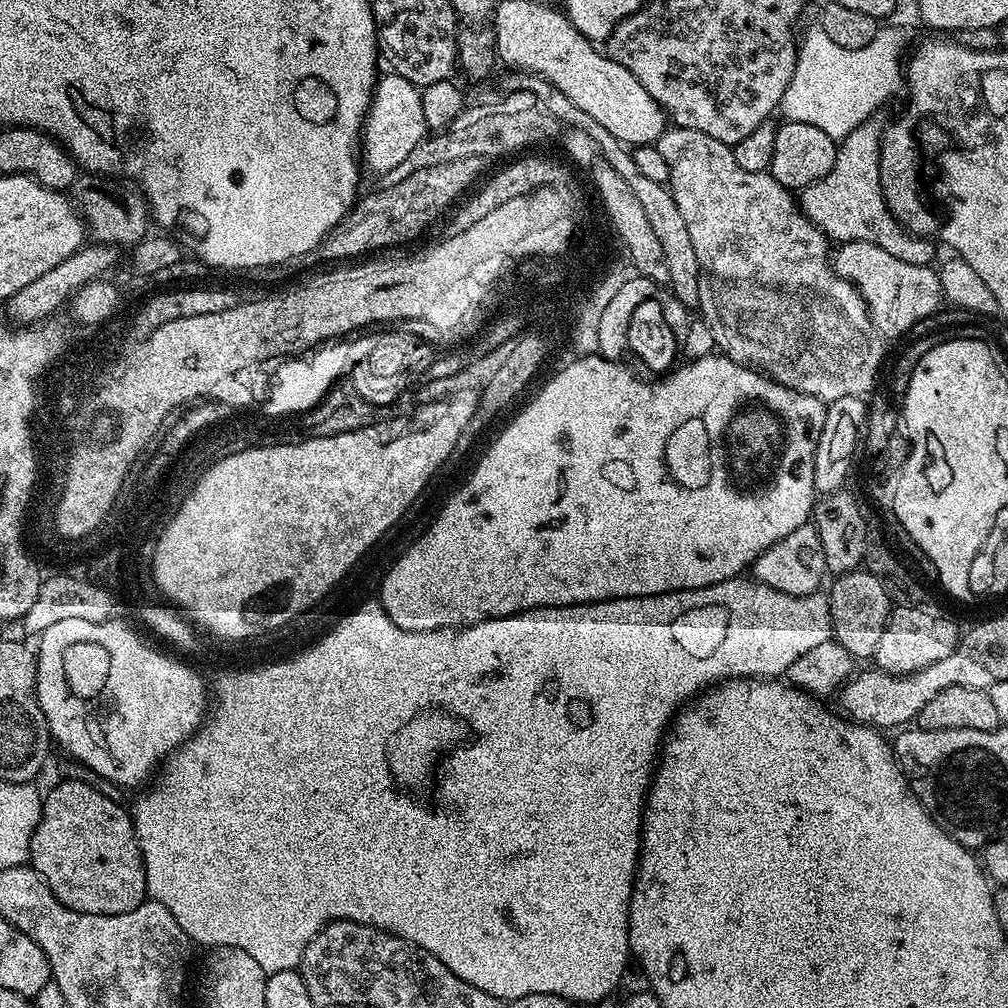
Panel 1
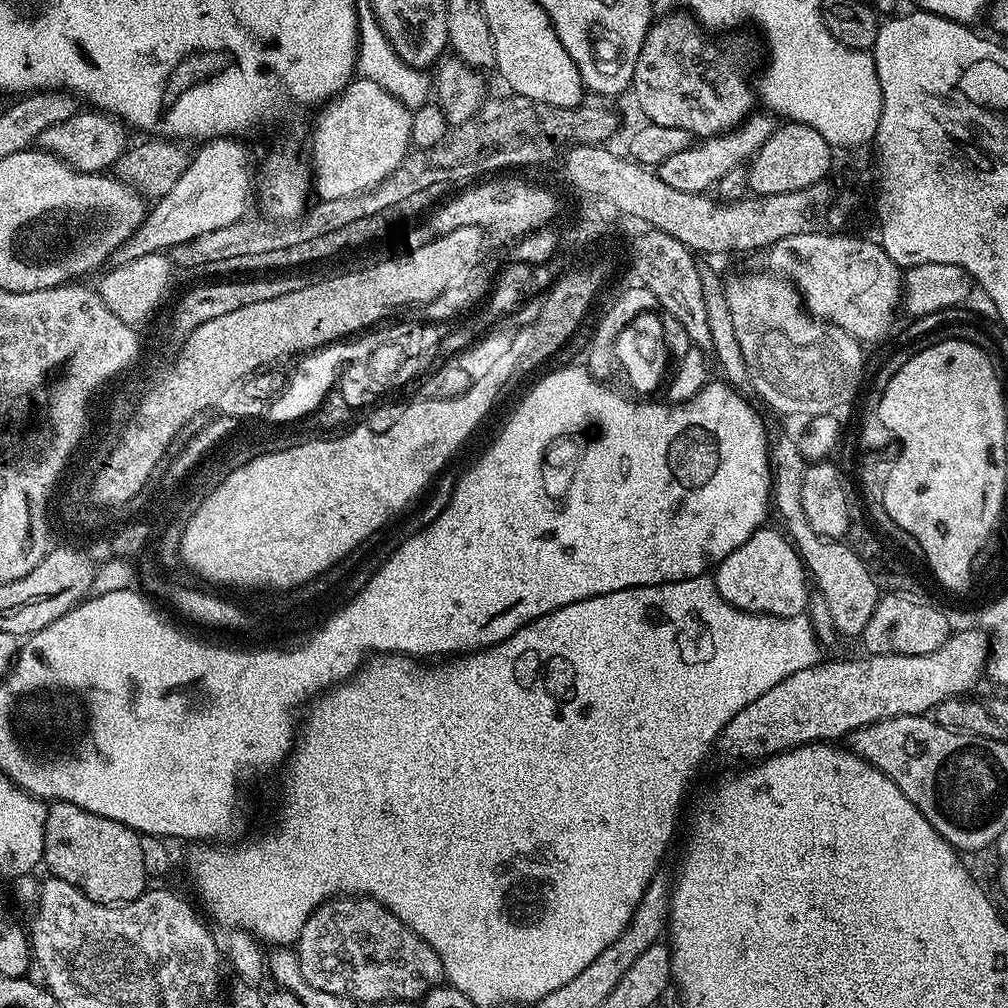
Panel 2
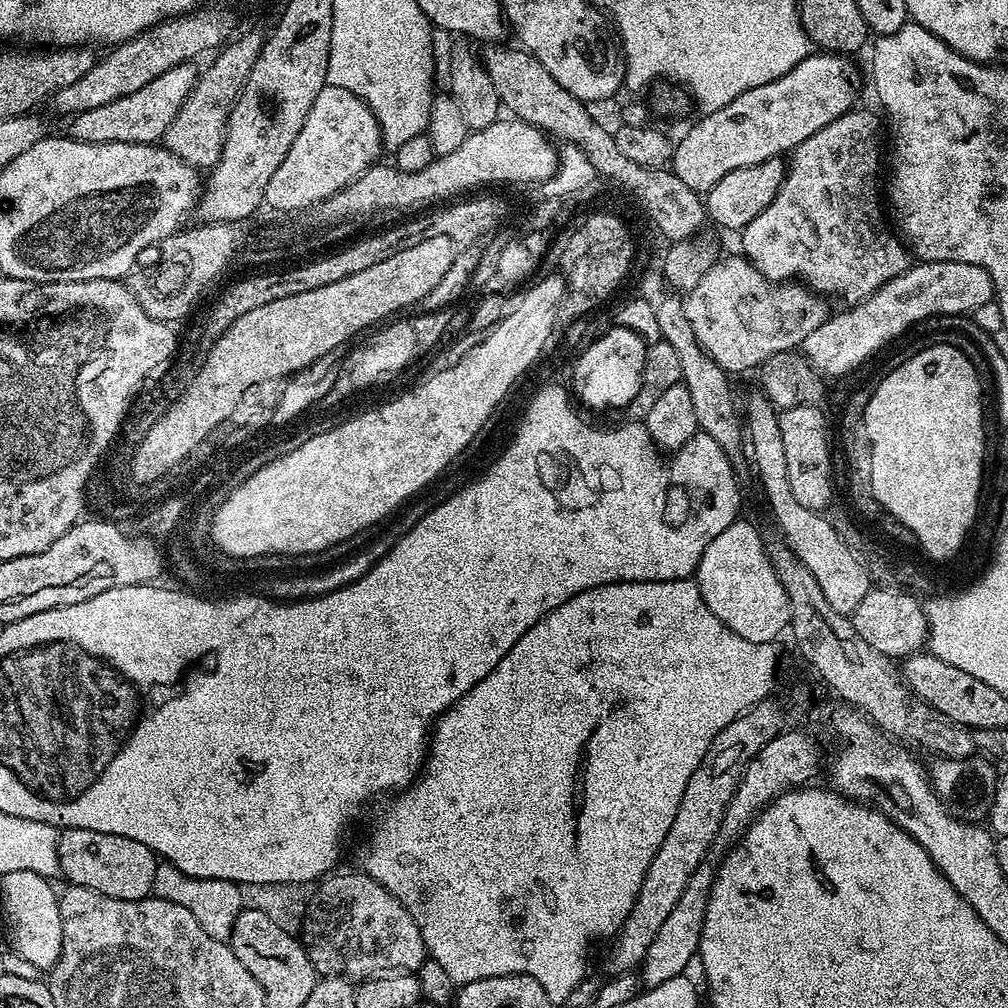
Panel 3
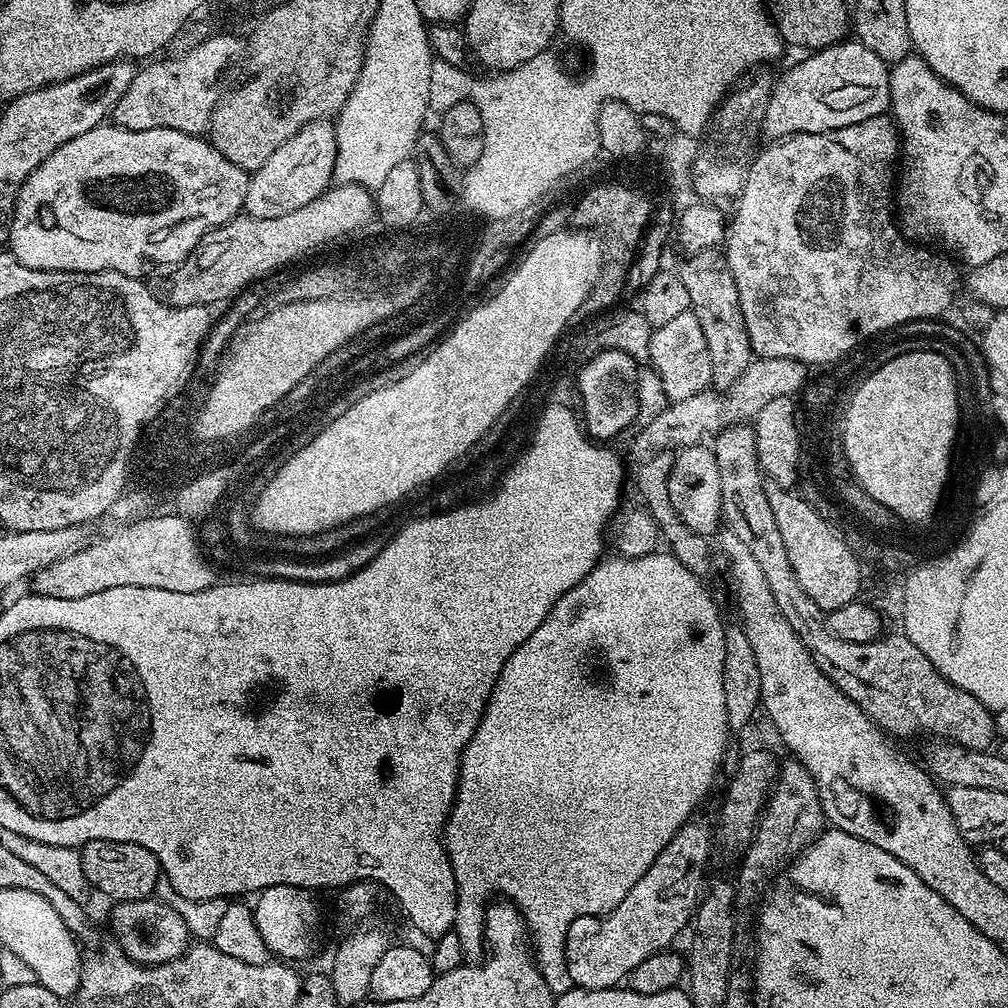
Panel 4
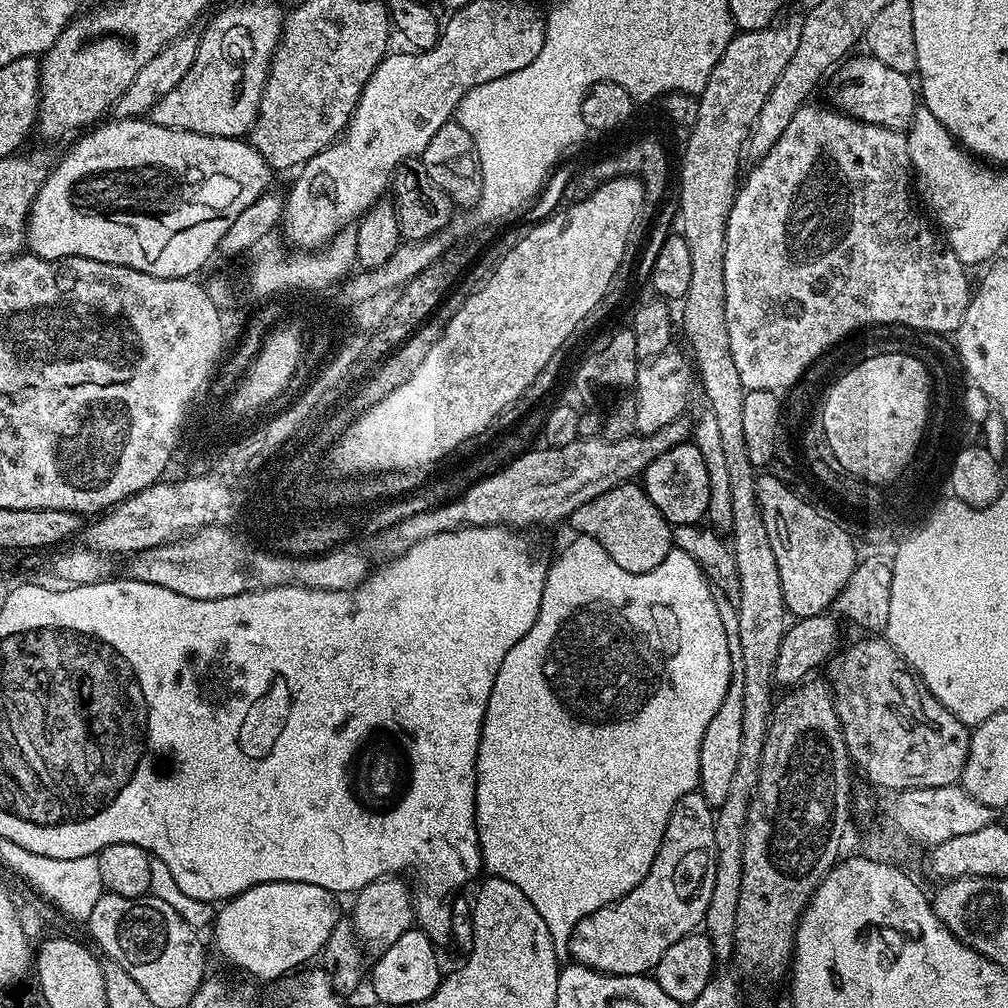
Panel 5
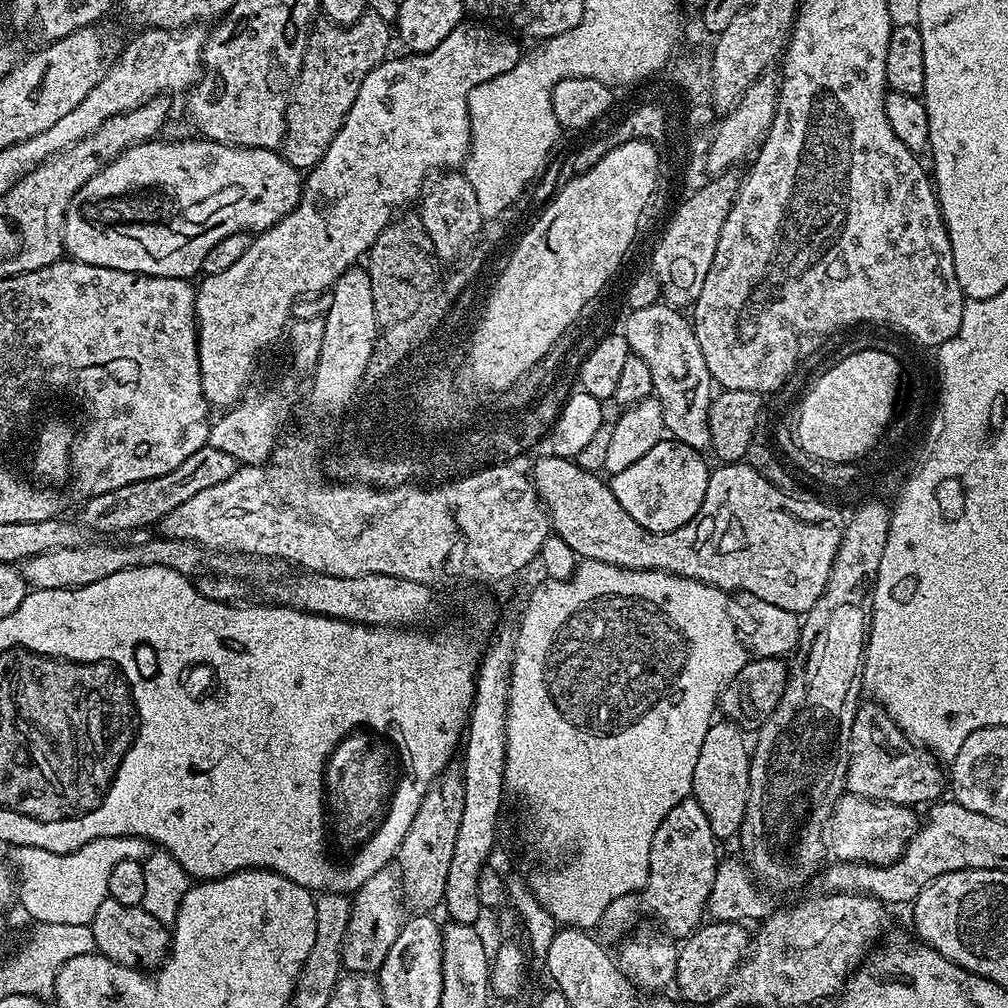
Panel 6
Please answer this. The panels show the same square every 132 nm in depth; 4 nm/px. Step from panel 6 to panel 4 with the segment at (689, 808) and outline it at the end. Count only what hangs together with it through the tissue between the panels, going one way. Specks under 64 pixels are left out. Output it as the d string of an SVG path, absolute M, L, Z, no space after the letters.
M687 821L670 843L651 864L649 870L634 884L629 894L615 910L604 916L580 915L567 928L566 960L567 970L573 987L590 990L608 989L623 983L630 972L650 954L665 951L674 938L691 923L693 913L699 904L704 881L704 868L710 854L712 830L702 822Z

